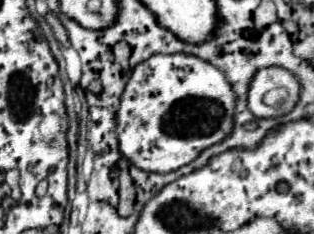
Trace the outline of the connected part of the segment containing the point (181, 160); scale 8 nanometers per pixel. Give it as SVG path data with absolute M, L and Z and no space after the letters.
M187 53L153 55L139 63L125 85L117 111L119 151L139 169L149 173L169 173L195 161L207 147L221 143L231 135L235 119L235 91L223 71L215 65Z

